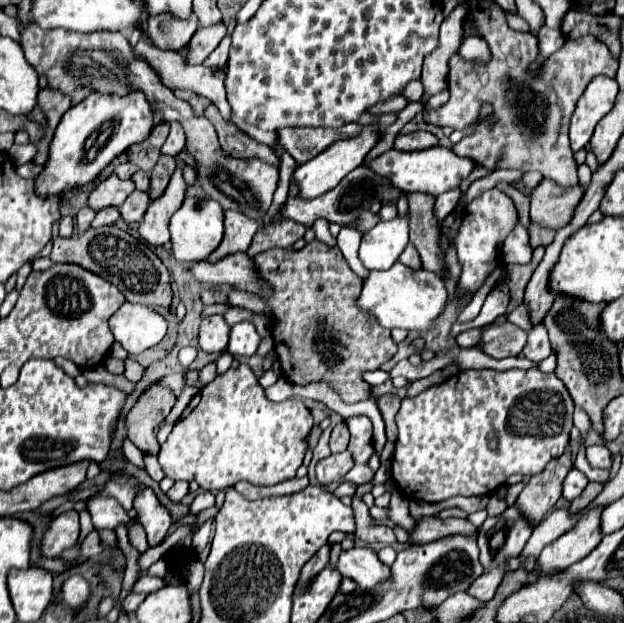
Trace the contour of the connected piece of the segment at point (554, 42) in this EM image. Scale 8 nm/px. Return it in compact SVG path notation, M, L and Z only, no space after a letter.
M542 28L538 34L538 46L540 46L540 58L532 64L532 68L536 68L542 60L546 60L550 54L554 54L554 52L558 52L562 46L564 46L564 42L566 42L566 38L564 38L564 34L560 32L560 30L550 30L550 28Z

